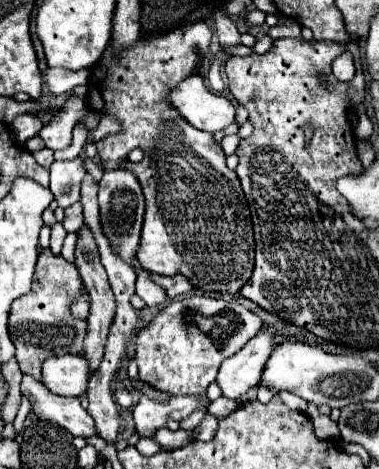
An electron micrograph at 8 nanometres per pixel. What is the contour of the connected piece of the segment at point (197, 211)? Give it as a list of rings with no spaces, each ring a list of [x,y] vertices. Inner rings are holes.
[[[205,21],[191,23],[187,27],[177,27],[167,33],[141,37],[129,49],[123,49],[115,55],[113,43],[109,43],[103,59],[91,69],[89,77],[89,93],[87,103],[91,101],[91,109],[99,115],[115,117],[123,131],[105,135],[97,141],[99,159],[105,169],[123,167],[137,175],[143,195],[145,195],[145,221],[141,231],[141,247],[137,259],[143,269],[157,275],[185,275],[193,287],[203,291],[221,291],[237,295],[239,289],[249,281],[253,273],[253,257],[255,257],[255,239],[251,227],[251,213],[247,207],[247,199],[243,195],[239,177],[225,165],[225,153],[219,143],[213,141],[209,133],[203,133],[191,123],[187,123],[171,103],[167,103],[167,95],[171,89],[191,75],[205,59],[211,45],[213,31]],[[169,121],[175,121],[179,129],[169,129]],[[143,149],[145,157],[139,163],[127,161],[129,151]]]

